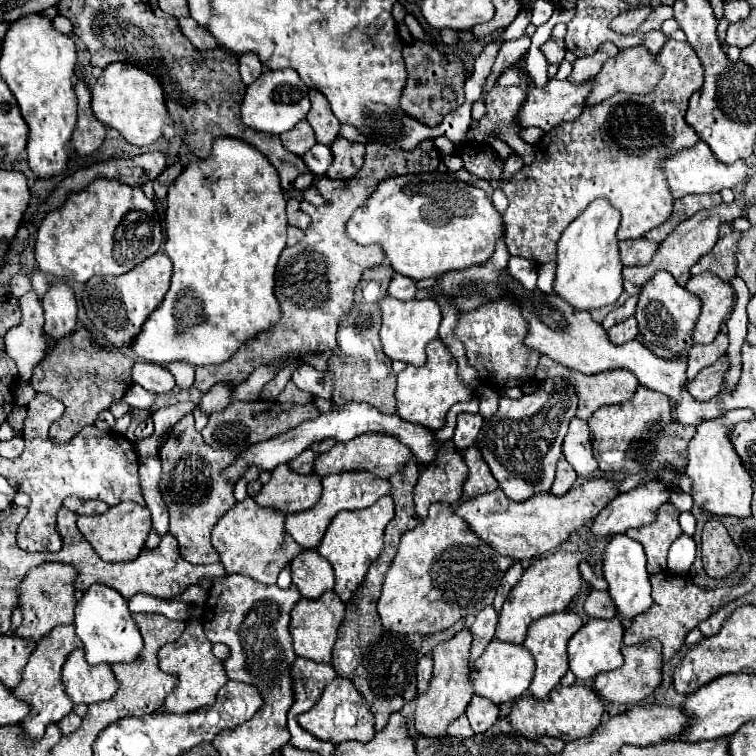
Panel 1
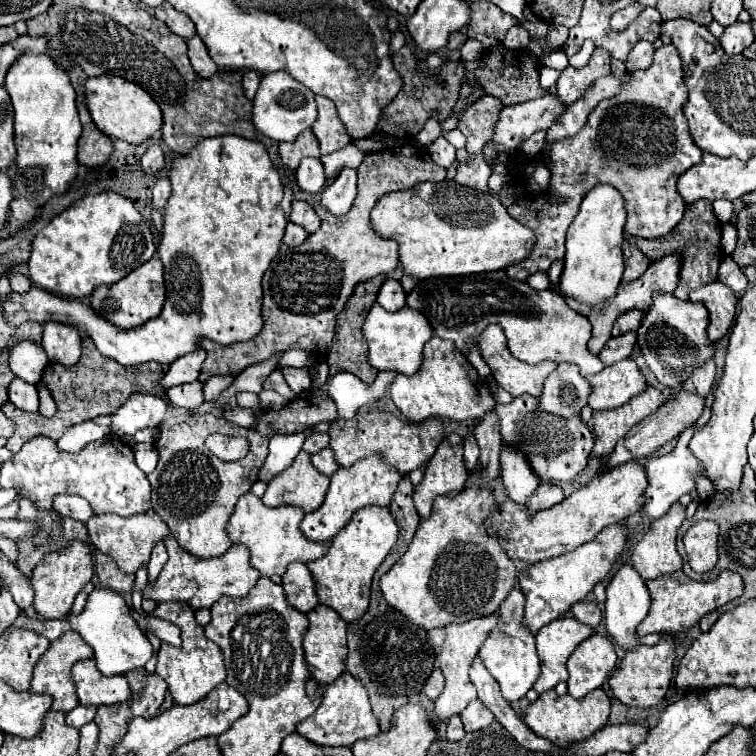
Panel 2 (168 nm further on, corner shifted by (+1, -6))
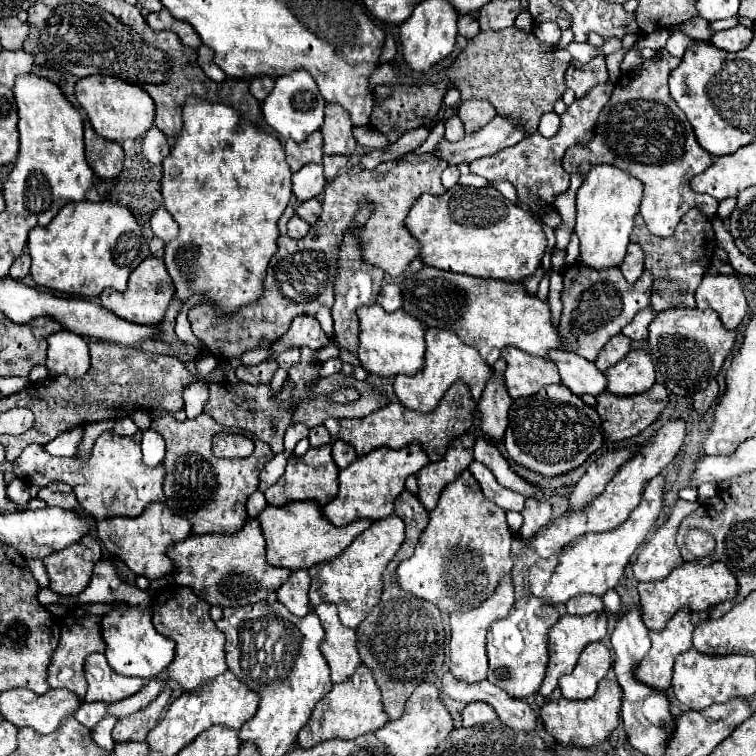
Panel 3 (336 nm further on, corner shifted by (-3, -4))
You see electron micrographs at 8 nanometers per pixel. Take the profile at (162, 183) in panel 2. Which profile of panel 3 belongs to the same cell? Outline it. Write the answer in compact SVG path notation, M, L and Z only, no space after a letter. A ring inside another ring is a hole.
M158 206L154 212L152 212L152 218L150 218L150 228L156 236L160 236L164 242L170 242L176 234L178 234L178 224L174 222L172 214L168 214L168 210L164 206Z

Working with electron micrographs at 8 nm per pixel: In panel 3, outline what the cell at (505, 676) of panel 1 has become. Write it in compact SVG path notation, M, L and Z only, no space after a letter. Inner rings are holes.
M528 596L520 598L510 616L504 620L498 620L488 630L486 650L488 650L488 680L496 684L498 688L506 690L514 698L526 698L530 694L536 694L546 672L548 664L548 630L556 624L560 614L554 606L544 604L542 600Z

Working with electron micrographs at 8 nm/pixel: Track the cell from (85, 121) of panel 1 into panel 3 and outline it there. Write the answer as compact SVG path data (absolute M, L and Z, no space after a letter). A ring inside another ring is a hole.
M84 122L84 142L86 142L86 160L96 176L116 178L122 170L124 152L118 142L106 140L94 132L90 122Z

